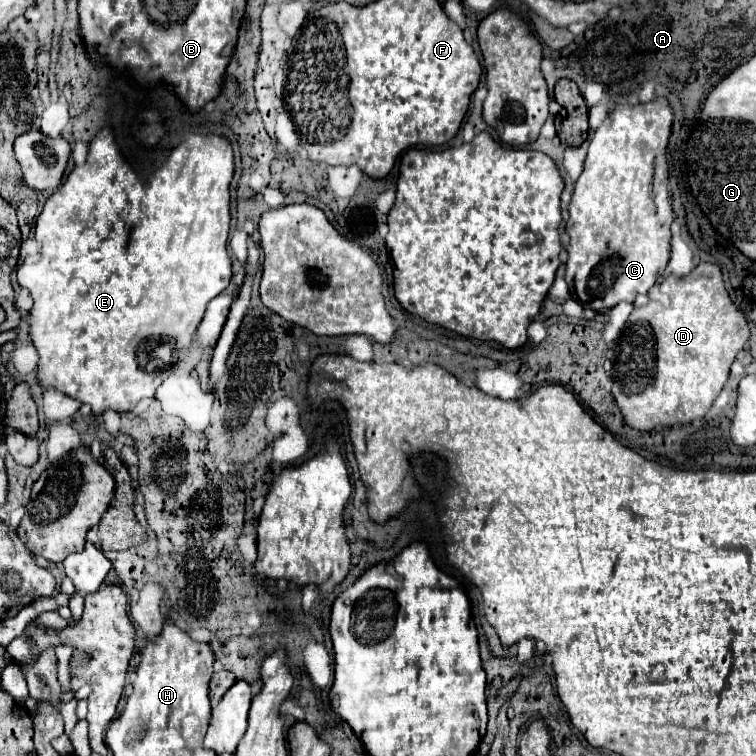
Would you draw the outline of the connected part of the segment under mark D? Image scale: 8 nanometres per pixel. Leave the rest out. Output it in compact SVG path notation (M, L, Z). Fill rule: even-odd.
M700 263L684 277L666 277L660 283L660 293L664 293L668 301L648 301L646 305L636 307L628 317L618 341L610 349L614 379L612 395L626 423L640 431L654 429L656 425L676 425L702 419L710 411L714 399L720 395L736 353L750 337L746 317L732 303L724 287L722 271L714 263Z

